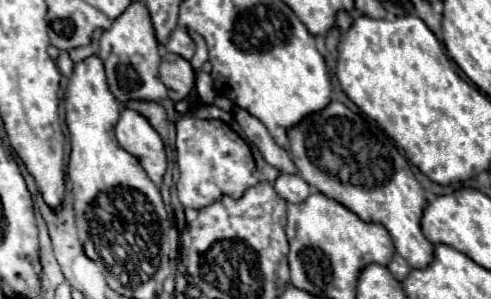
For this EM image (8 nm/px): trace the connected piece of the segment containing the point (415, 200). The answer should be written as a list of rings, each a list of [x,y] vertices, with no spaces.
[[[330,102],[324,110],[306,116],[288,130],[290,156],[300,176],[322,194],[338,200],[364,222],[380,222],[392,236],[396,252],[412,266],[426,268],[432,260],[432,244],[420,230],[420,216],[426,196],[412,174],[408,160],[394,142],[370,122],[346,108],[342,102]]]

